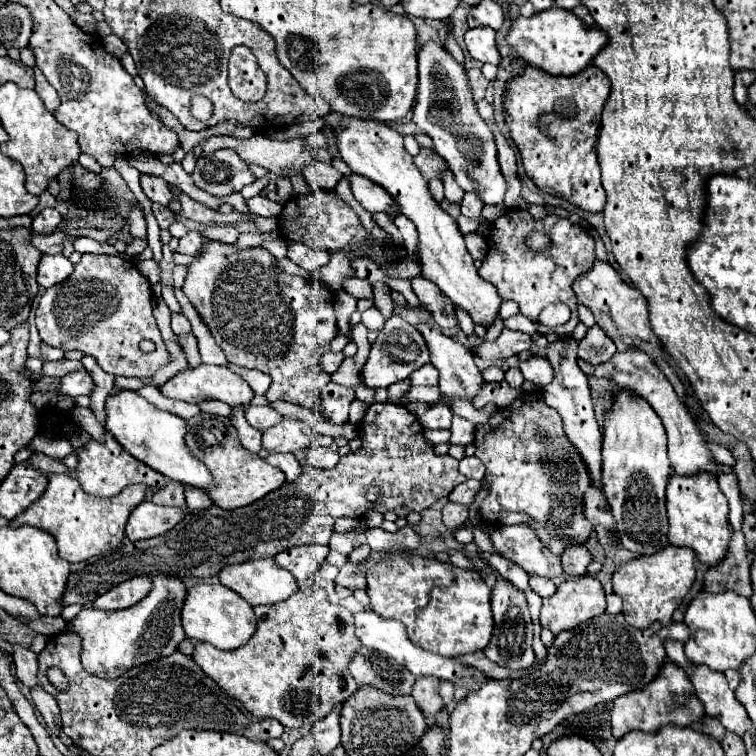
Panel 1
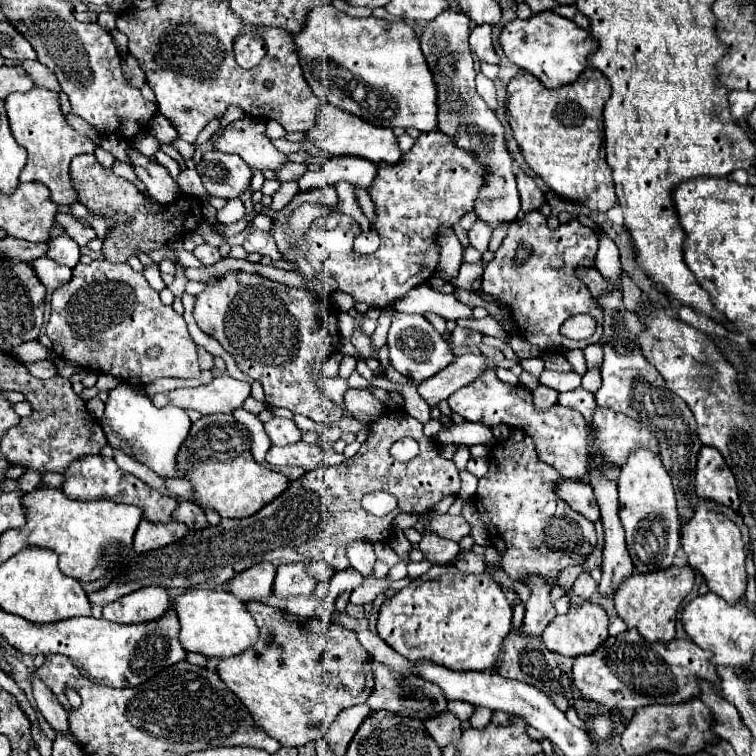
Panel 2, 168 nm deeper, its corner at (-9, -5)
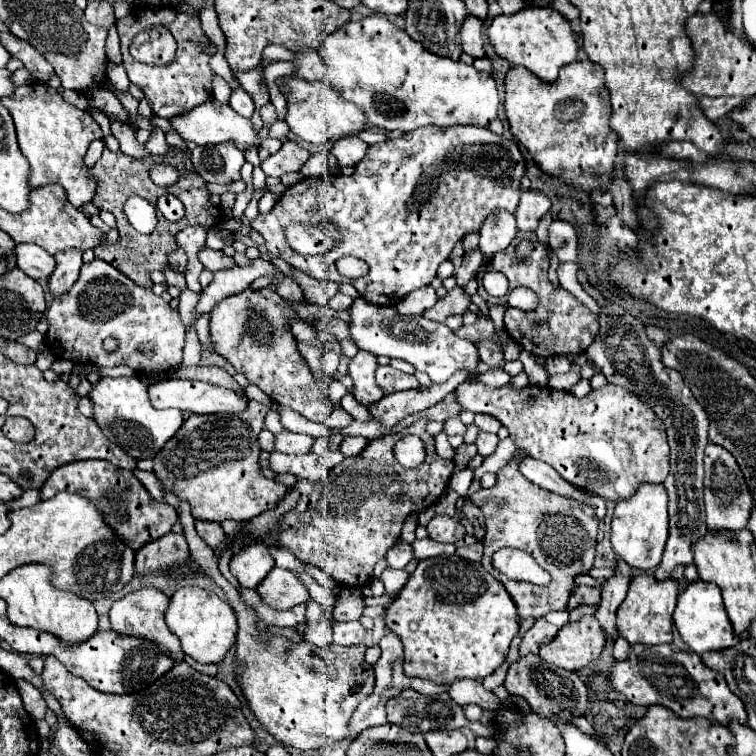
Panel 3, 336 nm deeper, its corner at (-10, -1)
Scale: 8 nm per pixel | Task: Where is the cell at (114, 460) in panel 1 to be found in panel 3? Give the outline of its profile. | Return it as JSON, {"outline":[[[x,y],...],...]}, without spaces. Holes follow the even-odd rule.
{"outline":[[[79,460],[79,462],[59,466],[47,478],[47,486],[43,484],[41,500],[53,498],[57,492],[63,492],[63,490],[91,498],[95,502],[97,510],[103,514],[107,526],[123,542],[127,542],[135,552],[143,544],[153,542],[153,540],[165,536],[167,532],[171,532],[171,526],[177,520],[177,512],[173,506],[151,500],[151,496],[147,494],[143,484],[133,476],[133,472],[117,468],[107,460]],[[99,498],[109,498],[109,500],[99,500]]]}

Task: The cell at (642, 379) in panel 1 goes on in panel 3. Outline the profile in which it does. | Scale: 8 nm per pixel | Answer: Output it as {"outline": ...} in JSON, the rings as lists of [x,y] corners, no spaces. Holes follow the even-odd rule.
{"outline":[[[709,444],[705,448],[705,512],[709,532],[739,532],[747,526],[751,514],[751,492],[743,482],[739,464],[721,446]]]}

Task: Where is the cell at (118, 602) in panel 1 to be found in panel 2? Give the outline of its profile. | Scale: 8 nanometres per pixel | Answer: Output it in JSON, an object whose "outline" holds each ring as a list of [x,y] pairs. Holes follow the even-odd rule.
{"outline":[[[142,588],[104,606],[102,616],[118,624],[138,624],[160,618],[170,606],[170,596],[164,588]]]}

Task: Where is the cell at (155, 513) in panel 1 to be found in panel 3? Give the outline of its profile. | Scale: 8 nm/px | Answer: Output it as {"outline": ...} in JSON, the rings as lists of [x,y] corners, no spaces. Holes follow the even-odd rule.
{"outline":[[[169,532],[159,540],[145,544],[135,556],[137,574],[157,574],[159,570],[179,568],[189,562],[189,548],[183,534]]]}

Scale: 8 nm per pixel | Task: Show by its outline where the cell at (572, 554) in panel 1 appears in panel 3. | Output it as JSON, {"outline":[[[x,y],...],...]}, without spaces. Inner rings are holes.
{"outline":[[[577,586],[569,598],[567,610],[579,608],[579,606],[597,606],[601,602],[601,592],[597,588],[589,586]]]}

